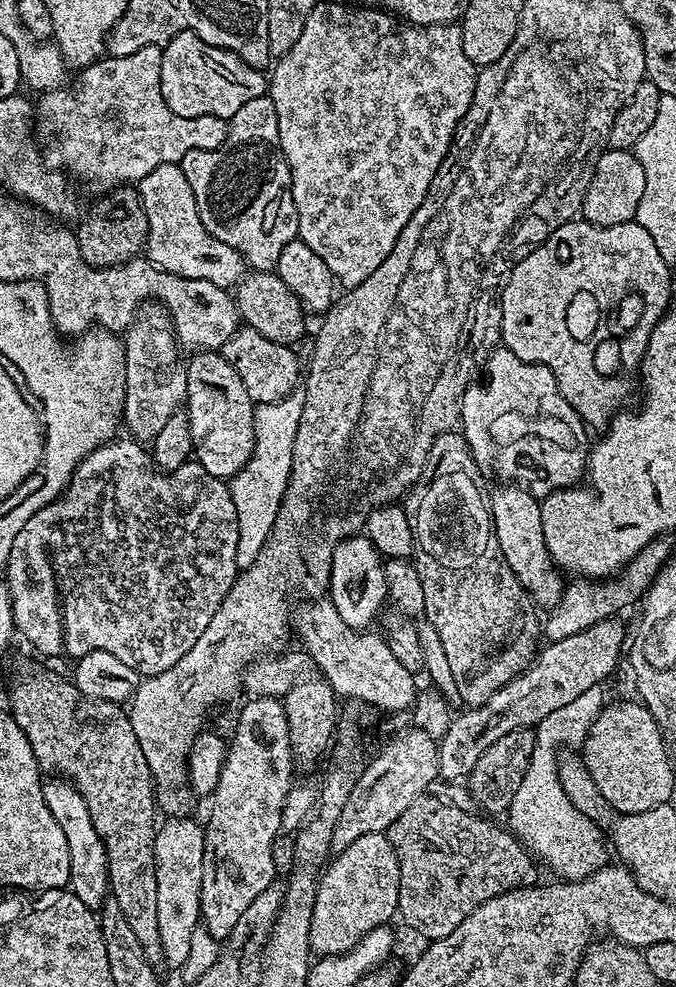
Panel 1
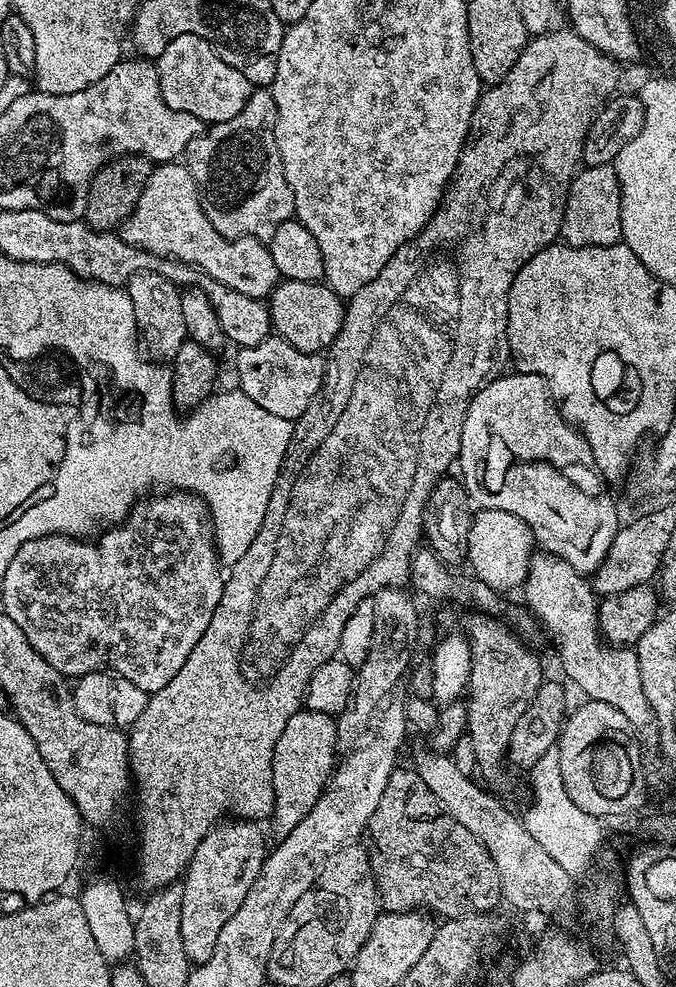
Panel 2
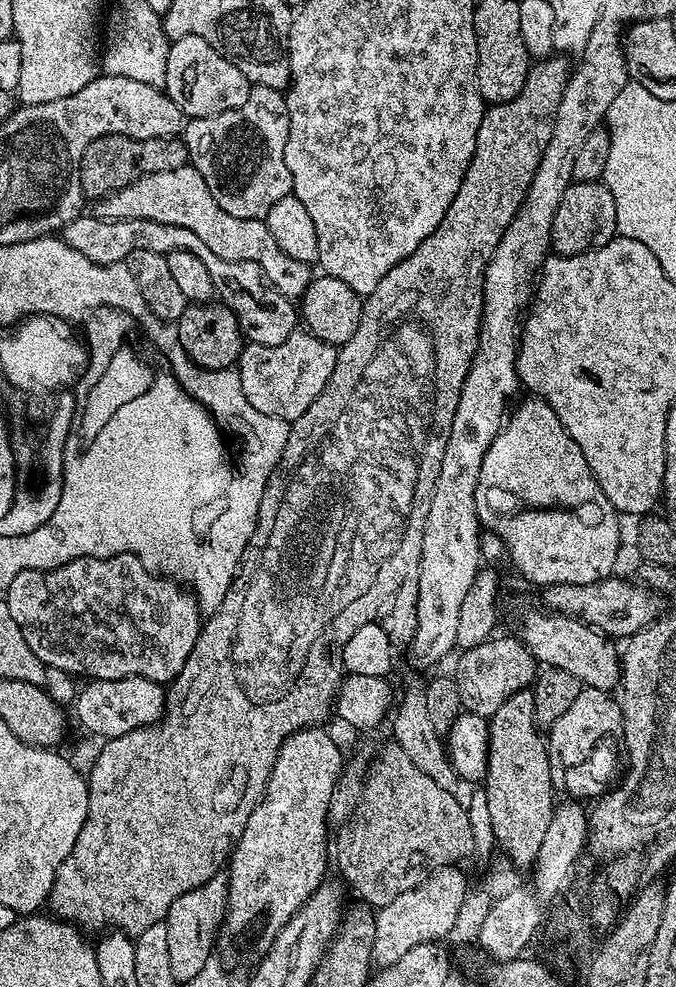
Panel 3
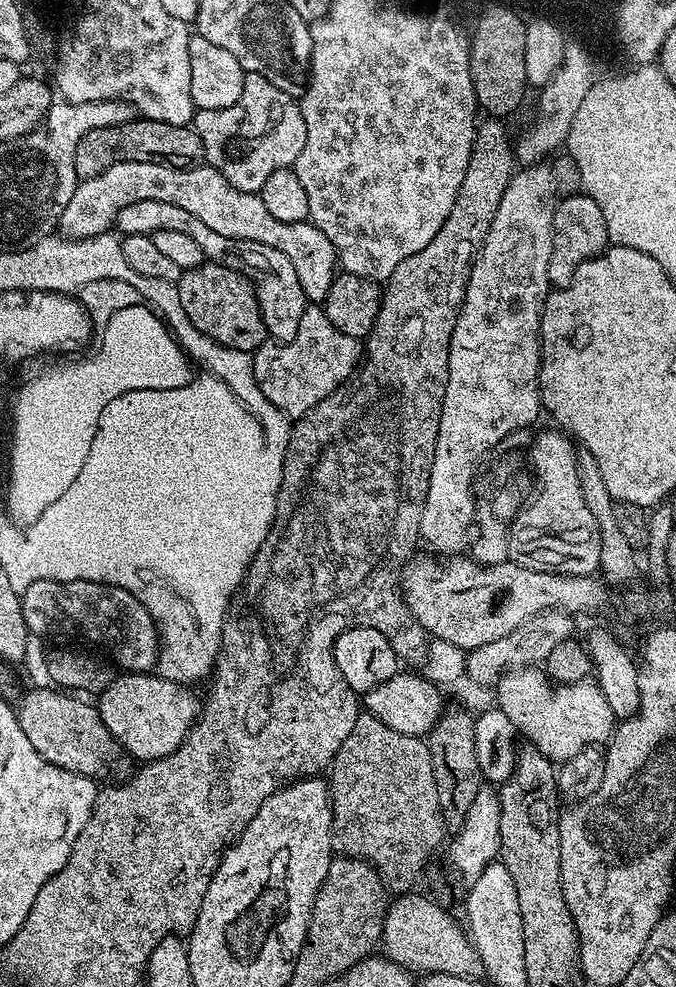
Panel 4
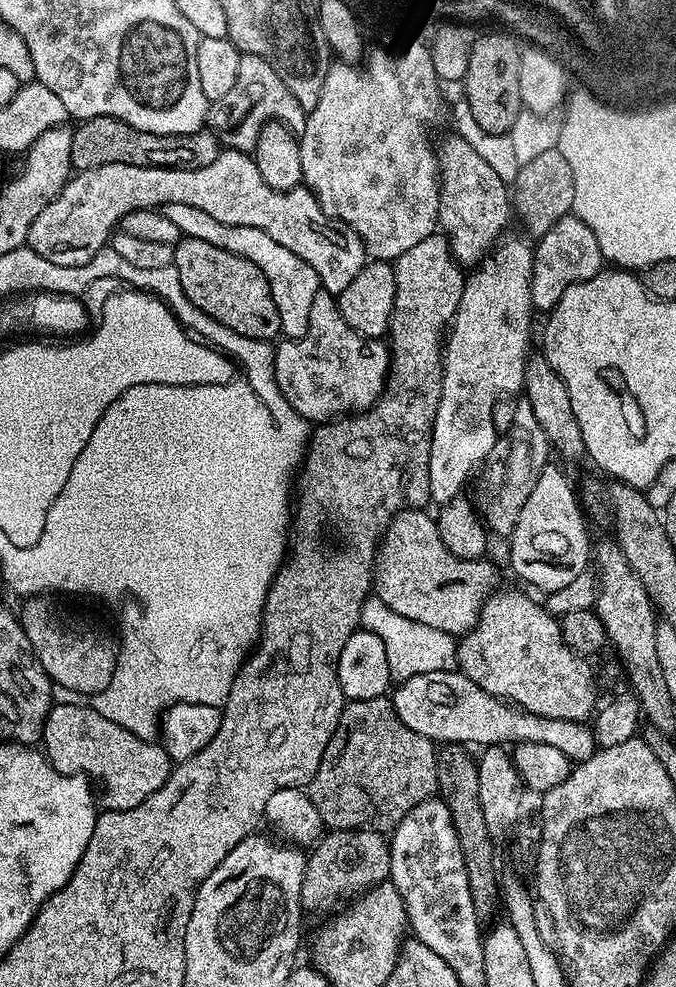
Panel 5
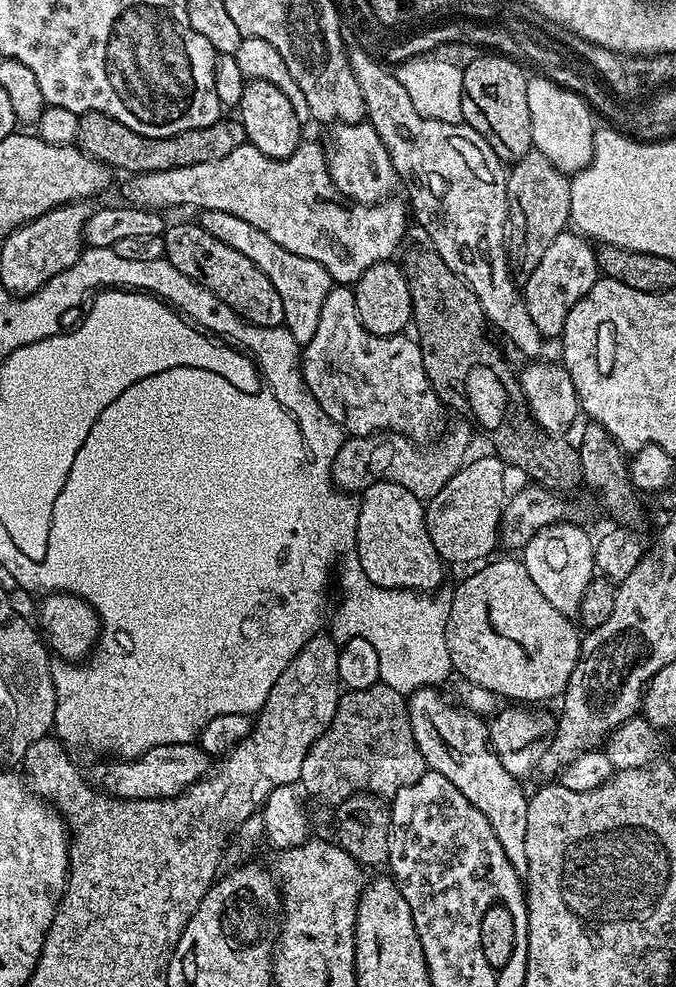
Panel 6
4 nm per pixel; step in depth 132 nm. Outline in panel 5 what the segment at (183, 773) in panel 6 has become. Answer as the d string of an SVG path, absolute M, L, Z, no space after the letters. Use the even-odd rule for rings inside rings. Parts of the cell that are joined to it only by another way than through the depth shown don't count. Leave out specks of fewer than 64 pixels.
M53 703L44 723L42 751L54 766L54 770L58 770L64 776L88 777L98 789L99 807L109 812L125 812L138 806L146 798L150 798L150 794L154 794L167 782L168 775L174 767L174 761L168 757L168 751L164 749L163 743L143 740L130 734L130 730L118 726L118 722L102 718L102 714L98 714L98 710L94 710L87 703Z

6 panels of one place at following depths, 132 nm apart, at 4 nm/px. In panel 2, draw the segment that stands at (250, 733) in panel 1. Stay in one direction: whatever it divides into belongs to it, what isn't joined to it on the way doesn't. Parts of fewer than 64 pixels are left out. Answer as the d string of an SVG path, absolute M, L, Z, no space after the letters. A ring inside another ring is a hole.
M239 818L229 819L211 828L202 838L194 858L188 863L182 877L184 889L182 890L182 950L186 950L186 958L193 965L204 964L214 954L214 946L218 946L218 934L222 934L222 926L234 918L234 910L242 906L242 898L250 890L250 886L258 878L264 865L266 847L264 836L260 833L259 823Z

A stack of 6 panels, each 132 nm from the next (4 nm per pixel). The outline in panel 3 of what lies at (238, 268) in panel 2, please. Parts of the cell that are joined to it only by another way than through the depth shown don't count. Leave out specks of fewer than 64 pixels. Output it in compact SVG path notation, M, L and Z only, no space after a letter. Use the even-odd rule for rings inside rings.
M191 166L178 170L162 170L162 174L146 174L130 186L111 192L95 205L94 214L99 220L153 220L166 226L182 226L192 230L218 254L218 258L239 264L259 264L261 273L273 288L289 298L304 295L314 278L311 267L290 258L286 250L274 242L274 234L265 226L263 220L234 218L226 214L210 194L202 174Z

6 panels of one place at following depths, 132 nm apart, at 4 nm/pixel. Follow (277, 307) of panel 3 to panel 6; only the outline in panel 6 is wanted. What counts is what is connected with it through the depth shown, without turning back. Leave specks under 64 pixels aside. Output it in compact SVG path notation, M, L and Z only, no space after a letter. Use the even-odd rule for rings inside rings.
M203 210L199 213L198 223L204 227L206 234L214 234L218 242L234 246L238 254L246 254L246 258L250 258L250 262L254 262L254 266L258 266L270 282L274 282L274 290L278 290L278 298L282 298L283 327L294 334L294 342L301 346L308 344L310 338L314 338L314 330L318 330L322 302L326 302L326 294L330 294L334 286L332 275L318 262L278 246L270 234L258 230L258 226L250 226L250 222L242 218L234 218L234 214L226 214L223 210Z

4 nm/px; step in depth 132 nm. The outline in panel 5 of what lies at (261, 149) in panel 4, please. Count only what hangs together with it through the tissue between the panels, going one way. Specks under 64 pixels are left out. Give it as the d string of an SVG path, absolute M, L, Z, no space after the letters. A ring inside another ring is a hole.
M241 55L238 62L238 79L234 81L230 94L219 100L218 108L224 116L209 115L207 127L216 133L216 139L225 149L234 152L251 153L264 127L273 122L284 124L297 134L304 131L306 110L298 102L298 98L290 94L284 80L266 58Z

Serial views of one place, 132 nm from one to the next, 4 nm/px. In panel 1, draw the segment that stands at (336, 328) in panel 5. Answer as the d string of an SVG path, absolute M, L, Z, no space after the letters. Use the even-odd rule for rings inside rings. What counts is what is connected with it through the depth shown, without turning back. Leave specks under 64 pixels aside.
M242 326L226 342L222 354L234 370L238 370L238 378L246 386L246 394L250 394L253 405L277 404L279 400L285 400L288 395L297 391L302 380L302 360L295 356L293 349L287 344L270 342L270 338L262 338L258 330Z

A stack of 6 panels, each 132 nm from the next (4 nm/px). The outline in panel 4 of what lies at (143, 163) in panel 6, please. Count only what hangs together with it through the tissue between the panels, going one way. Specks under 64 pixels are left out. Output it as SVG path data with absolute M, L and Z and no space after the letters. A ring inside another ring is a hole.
M133 118L130 122L90 130L74 150L74 170L80 180L94 178L110 170L110 166L118 166L118 162L154 162L171 168L199 168L205 163L202 138L198 138L195 128L187 124L170 126L170 122Z

